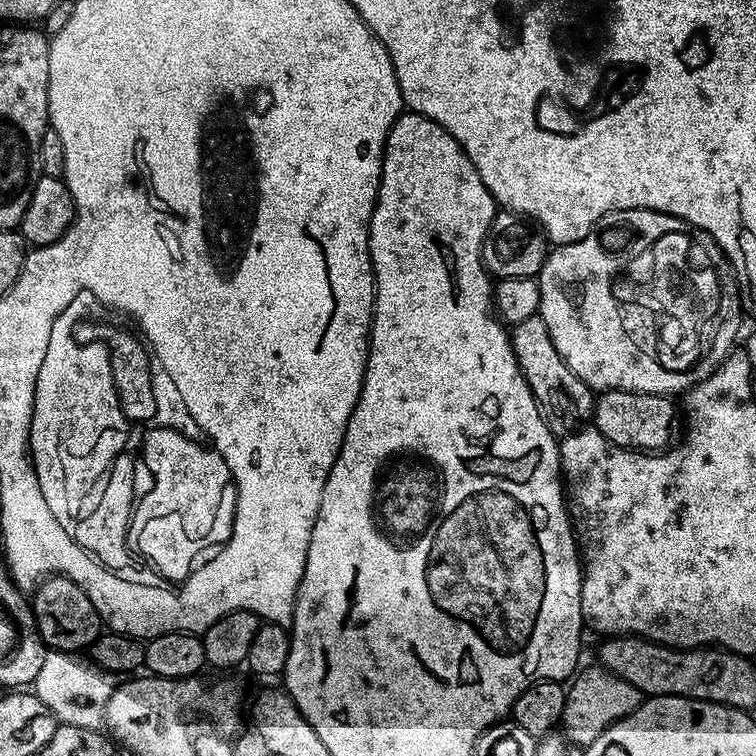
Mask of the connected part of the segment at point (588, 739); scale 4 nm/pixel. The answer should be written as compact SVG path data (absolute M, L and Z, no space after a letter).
M611 670L599 671L584 673L581 671L571 681L572 688L570 684L567 689L568 697L564 707L562 732L576 746L592 744L594 738L602 735L610 725L616 724L623 716L629 716L642 702L642 694L637 688L630 686L630 682L626 682Z

